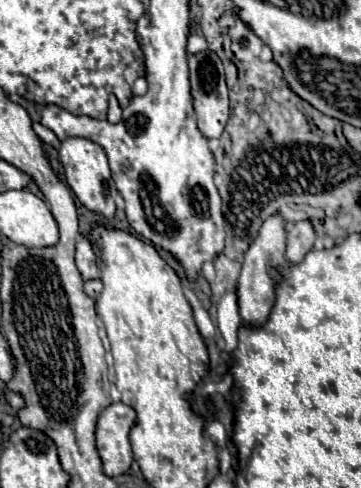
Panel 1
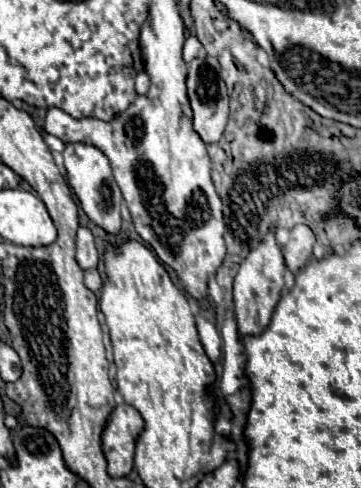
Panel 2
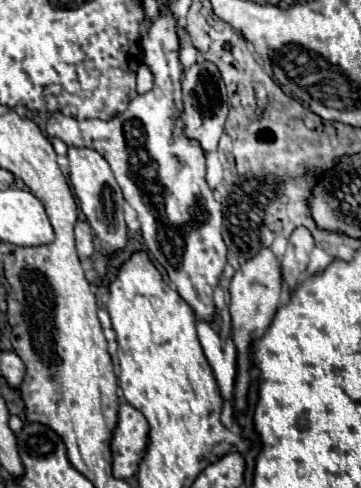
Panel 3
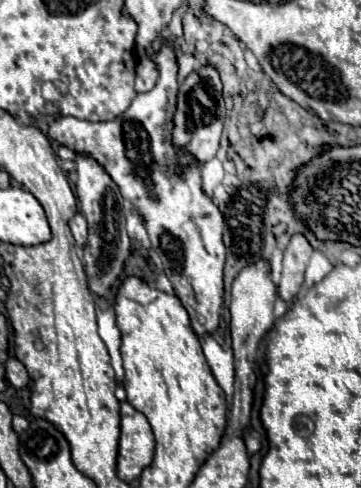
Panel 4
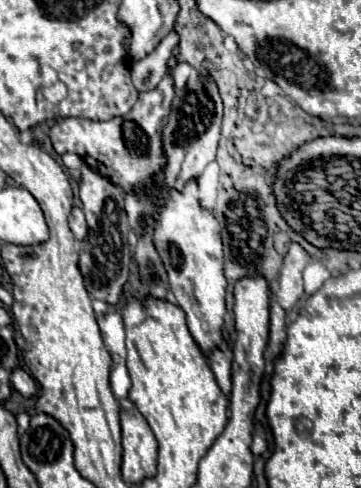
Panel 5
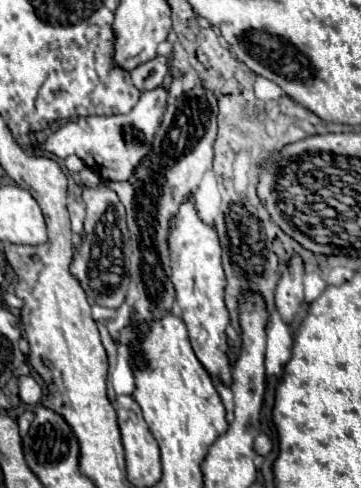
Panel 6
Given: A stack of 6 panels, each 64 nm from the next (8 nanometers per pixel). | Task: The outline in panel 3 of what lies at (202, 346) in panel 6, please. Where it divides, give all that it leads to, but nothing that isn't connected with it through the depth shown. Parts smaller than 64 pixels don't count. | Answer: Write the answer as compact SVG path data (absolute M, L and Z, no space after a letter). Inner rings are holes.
M164 10L164 14L150 26L148 34L142 36L142 54L144 62L150 66L154 74L154 88L142 96L136 96L128 110L120 116L104 122L104 120L76 120L70 116L64 116L60 112L52 114L46 132L52 138L60 138L66 146L76 148L94 148L112 168L116 182L126 198L126 202L138 212L138 220L142 224L142 236L146 240L148 250L154 254L154 258L164 266L168 278L176 284L176 292L186 300L186 304L192 308L192 312L204 320L212 322L216 314L214 306L214 288L220 282L220 274L226 264L226 244L222 240L222 208L214 200L212 190L208 188L204 174L206 174L206 156L198 144L192 140L186 140L183 133L183 124L180 119L180 104L182 104L182 92L180 92L180 80L182 80L182 64L178 60L178 34L176 34L176 22L172 20L170 12Z

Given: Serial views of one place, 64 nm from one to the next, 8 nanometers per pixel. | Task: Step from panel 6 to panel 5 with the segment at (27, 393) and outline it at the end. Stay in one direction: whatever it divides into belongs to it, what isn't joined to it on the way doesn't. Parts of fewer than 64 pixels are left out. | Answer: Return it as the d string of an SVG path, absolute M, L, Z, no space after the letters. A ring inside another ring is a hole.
M18 368L16 372L12 372L12 384L24 398L34 398L38 392L34 378L24 368Z

